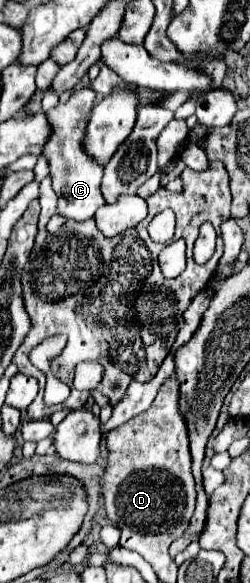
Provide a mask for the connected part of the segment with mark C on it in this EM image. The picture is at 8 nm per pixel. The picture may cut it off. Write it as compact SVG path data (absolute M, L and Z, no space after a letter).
M91 87L75 89L71 99L65 105L57 105L47 113L47 119L53 125L53 137L51 137L49 145L45 145L43 155L47 155L47 159L49 159L53 191L59 197L57 213L63 215L65 219L73 219L73 221L87 221L95 215L95 211L99 207L105 205L105 199L101 193L103 167L93 165L93 161L89 161L89 159L85 161L85 152L82 147L85 125L89 121L93 101L95 101L95 91Z

